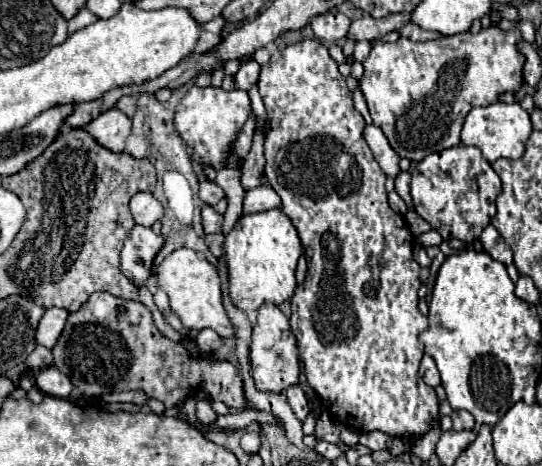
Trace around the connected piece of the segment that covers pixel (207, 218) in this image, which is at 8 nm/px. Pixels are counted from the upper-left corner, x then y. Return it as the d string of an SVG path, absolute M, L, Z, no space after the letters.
M204 205L202 207L202 225L204 225L204 233L218 233L222 229L222 215L214 211L214 207Z

